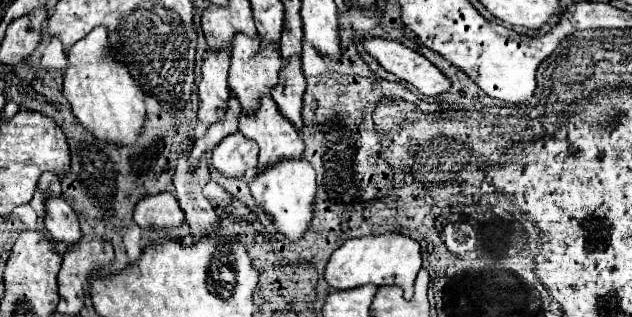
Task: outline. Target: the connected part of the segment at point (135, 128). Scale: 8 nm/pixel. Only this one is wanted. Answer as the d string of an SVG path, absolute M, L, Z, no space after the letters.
M94 27L92 35L74 43L66 51L66 71L64 71L64 97L72 105L72 113L78 121L92 131L98 139L108 139L110 143L124 145L134 143L136 135L142 131L144 123L144 93L128 73L128 67L112 57L112 45L108 43L108 29Z

